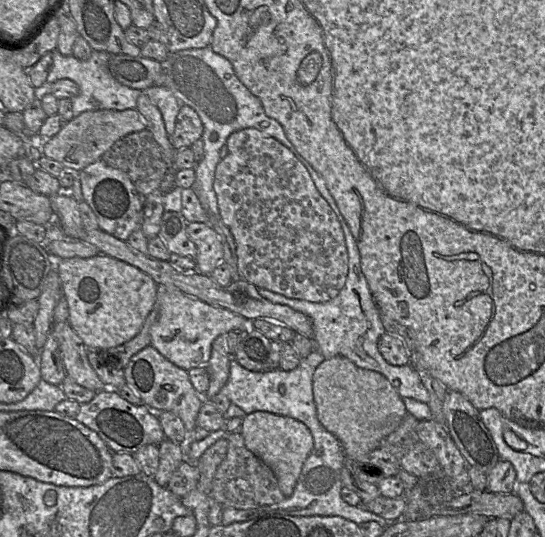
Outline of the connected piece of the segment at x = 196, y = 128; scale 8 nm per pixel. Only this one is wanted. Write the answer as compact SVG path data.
M182 105L176 117L175 129L170 137L176 149L188 148L203 134L203 124L197 112L188 105Z

